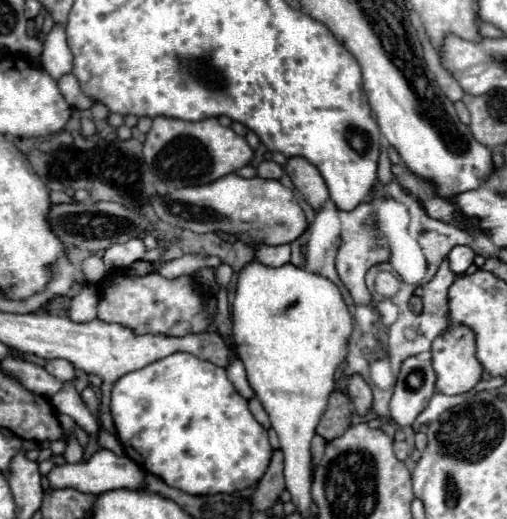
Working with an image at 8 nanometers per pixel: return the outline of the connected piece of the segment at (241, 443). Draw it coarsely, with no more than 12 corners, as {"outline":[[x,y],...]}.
{"outline":[[174,353],[122,375],[126,457],[190,495],[242,491],[268,433],[226,369]]}

